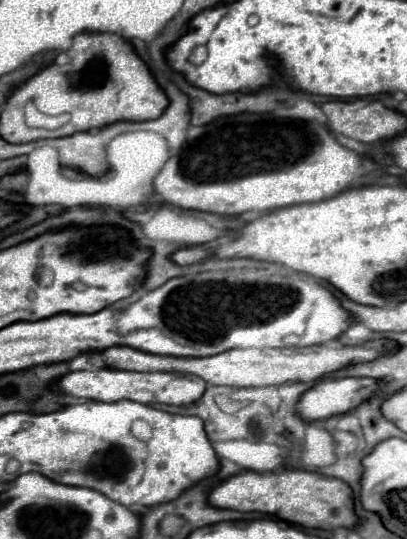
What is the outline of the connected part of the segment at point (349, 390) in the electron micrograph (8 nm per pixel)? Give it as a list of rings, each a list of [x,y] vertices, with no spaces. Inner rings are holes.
[[[324,379],[302,395],[296,413],[304,421],[346,413],[376,389],[374,379]]]

